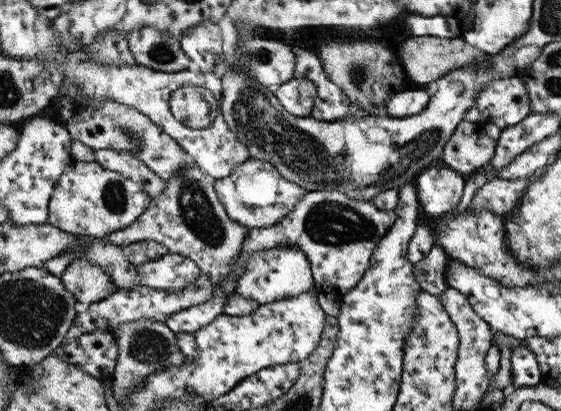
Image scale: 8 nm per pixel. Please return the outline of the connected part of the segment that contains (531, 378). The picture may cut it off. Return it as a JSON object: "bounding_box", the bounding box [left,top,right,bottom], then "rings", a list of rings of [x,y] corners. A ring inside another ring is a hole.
{"bounding_box":[511,347,543,387],"rings":[[[517,347],[512,351],[511,369],[513,369],[513,387],[535,387],[543,381],[539,360],[536,353],[525,347]]]}

